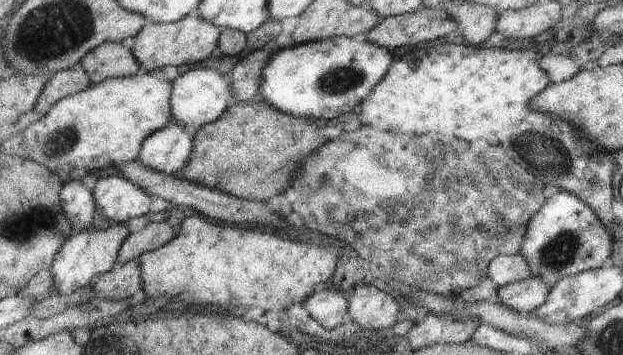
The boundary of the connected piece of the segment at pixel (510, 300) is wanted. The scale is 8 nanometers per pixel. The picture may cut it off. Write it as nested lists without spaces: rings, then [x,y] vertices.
[[[532,277],[498,288],[500,305],[518,313],[529,313],[541,306],[549,290],[540,278]]]

